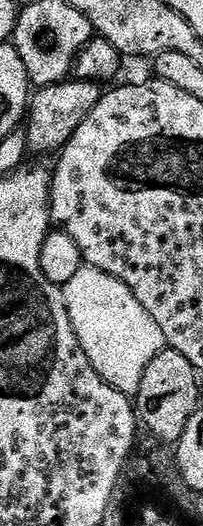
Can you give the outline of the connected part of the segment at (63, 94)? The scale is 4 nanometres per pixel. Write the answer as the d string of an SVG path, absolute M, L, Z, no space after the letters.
M75 78L39 89L31 97L30 111L26 116L29 153L33 157L48 156L51 152L52 155L59 153L60 149L70 142L70 138L74 138L74 130L78 130L78 126L82 126L82 122L90 118L94 106L98 106L101 95L102 88L97 81Z

